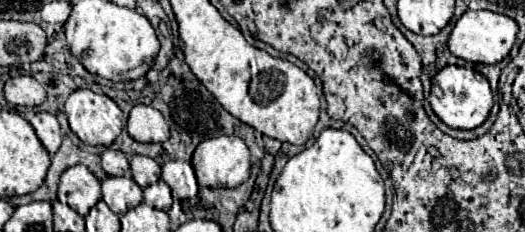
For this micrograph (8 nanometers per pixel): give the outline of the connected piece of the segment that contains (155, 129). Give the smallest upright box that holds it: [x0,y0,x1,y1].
[128,104,170,142]

